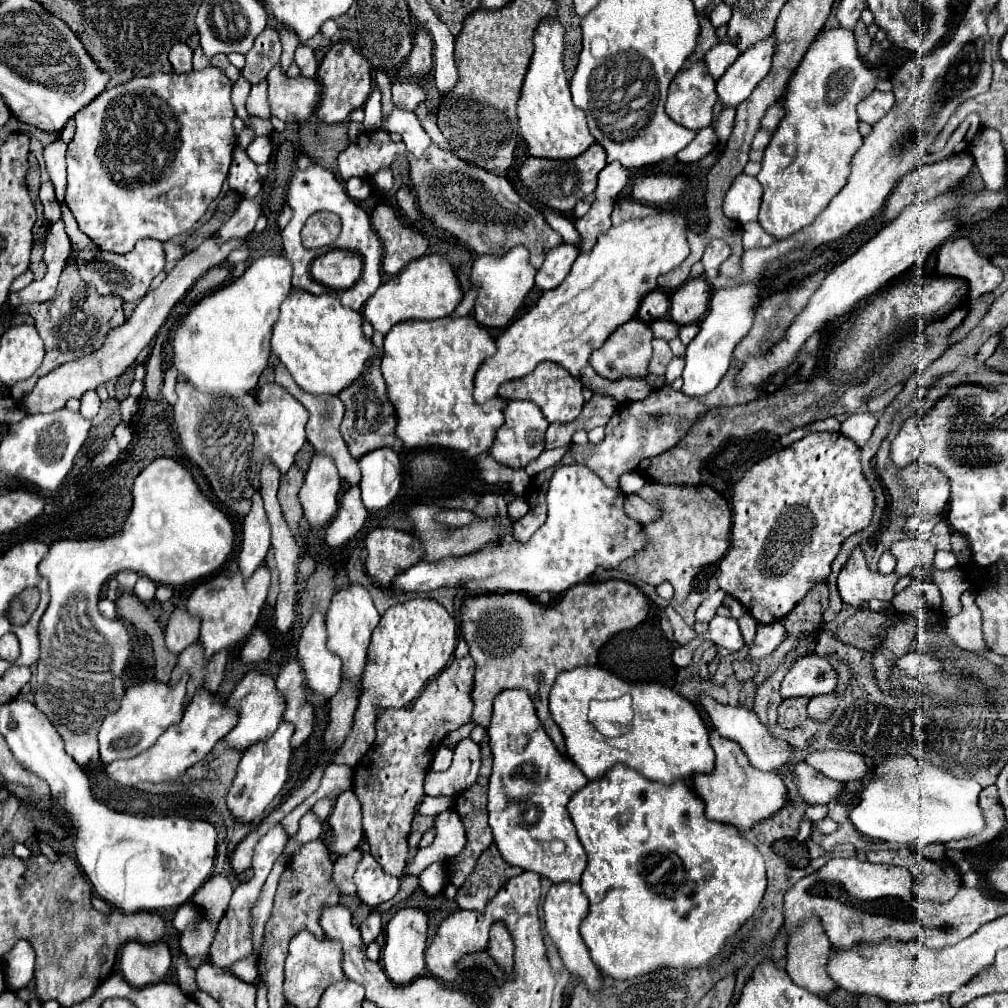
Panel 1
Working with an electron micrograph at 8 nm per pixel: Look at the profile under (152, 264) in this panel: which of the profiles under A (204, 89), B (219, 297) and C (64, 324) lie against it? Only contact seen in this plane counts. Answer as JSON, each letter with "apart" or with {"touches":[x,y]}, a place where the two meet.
{"A":{"touches":[132,249]},"B":"apart","C":{"touches":[95,286]}}

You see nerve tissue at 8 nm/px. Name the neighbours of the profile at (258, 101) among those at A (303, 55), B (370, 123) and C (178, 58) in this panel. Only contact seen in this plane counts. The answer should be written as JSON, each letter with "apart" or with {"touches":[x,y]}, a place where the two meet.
{"A":"apart","B":"apart","C":"apart"}

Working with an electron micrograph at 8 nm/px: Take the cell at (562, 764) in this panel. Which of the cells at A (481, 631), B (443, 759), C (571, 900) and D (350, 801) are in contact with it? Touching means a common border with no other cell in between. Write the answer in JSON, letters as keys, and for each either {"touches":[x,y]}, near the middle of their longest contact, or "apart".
{"A":{"touches":[535,711]},"B":"apart","C":{"touches":[566,881]},"D":"apart"}

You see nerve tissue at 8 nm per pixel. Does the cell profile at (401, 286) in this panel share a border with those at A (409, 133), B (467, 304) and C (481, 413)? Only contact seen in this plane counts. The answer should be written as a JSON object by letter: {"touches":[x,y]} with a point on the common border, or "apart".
{"A":"apart","B":{"touches":[459,304]},"C":{"touches":[417,319]}}

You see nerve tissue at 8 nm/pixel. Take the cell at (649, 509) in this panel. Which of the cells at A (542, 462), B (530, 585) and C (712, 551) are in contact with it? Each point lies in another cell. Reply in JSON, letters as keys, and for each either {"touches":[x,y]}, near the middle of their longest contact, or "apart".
{"A":"apart","B":{"touches":[627,512]},"C":{"touches":[650,502]}}

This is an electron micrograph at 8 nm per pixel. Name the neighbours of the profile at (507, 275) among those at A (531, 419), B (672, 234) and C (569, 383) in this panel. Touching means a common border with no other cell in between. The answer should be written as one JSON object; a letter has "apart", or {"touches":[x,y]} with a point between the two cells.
{"A":"apart","B":{"touches":[509,324]},"C":"apart"}

